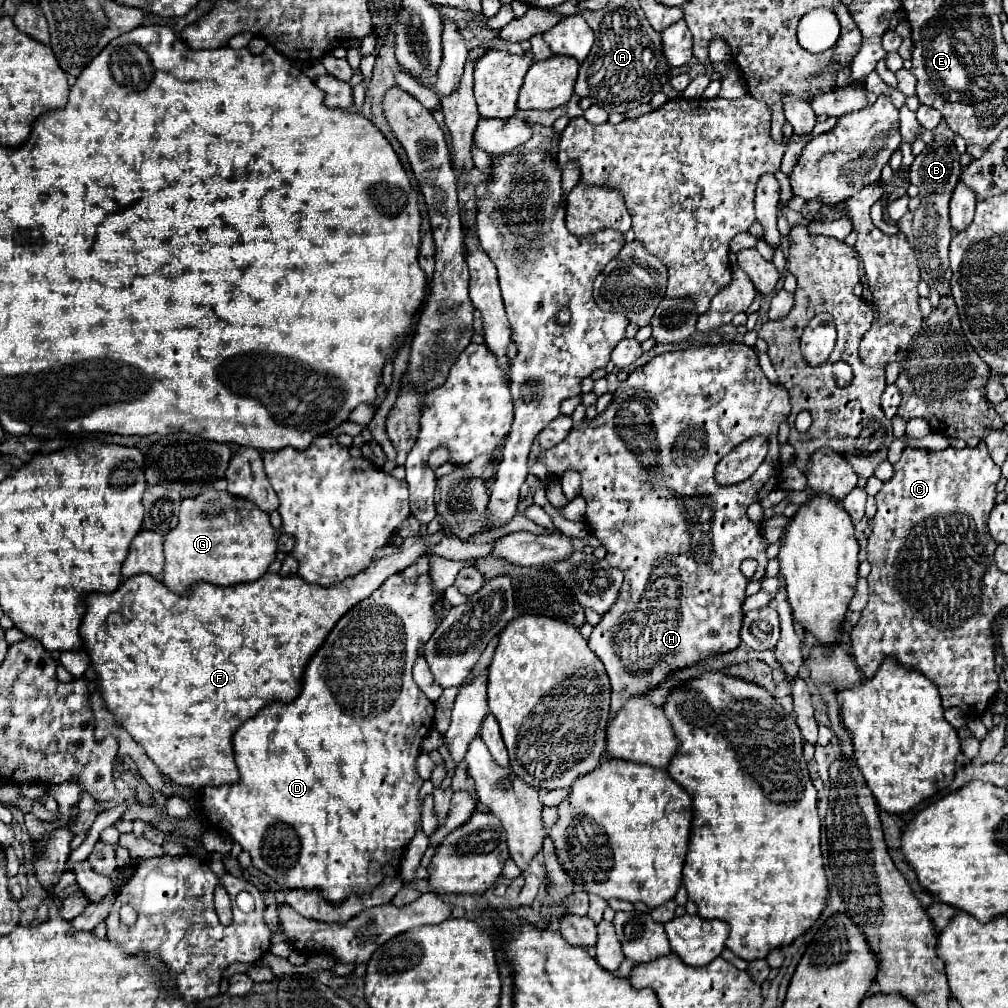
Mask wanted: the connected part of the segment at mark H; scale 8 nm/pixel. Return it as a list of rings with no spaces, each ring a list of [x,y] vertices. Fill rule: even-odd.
[[[742,343],[702,345],[666,351],[634,369],[620,381],[610,405],[602,413],[592,421],[574,425],[558,445],[540,449],[536,463],[546,465],[552,479],[560,479],[568,469],[576,469],[582,475],[582,497],[588,505],[584,521],[590,533],[606,547],[604,559],[624,571],[624,585],[616,603],[602,615],[602,621],[588,639],[590,649],[600,657],[610,677],[610,713],[616,713],[628,697],[642,695],[650,687],[656,687],[670,671],[740,645],[744,589],[750,581],[764,577],[768,563],[768,543],[760,525],[748,519],[746,509],[750,503],[762,501],[768,481],[778,483],[778,427],[788,415],[788,391],[766,379],[752,347]],[[756,435],[768,439],[768,457],[746,481],[720,487],[714,481],[716,463],[736,445]],[[746,557],[758,561],[752,579],[744,577],[740,571],[740,563]]]

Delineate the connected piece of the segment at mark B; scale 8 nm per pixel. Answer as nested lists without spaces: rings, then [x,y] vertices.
[[[934,135],[932,141],[926,143],[924,151],[916,155],[912,167],[910,167],[910,183],[916,183],[920,189],[920,207],[914,211],[912,219],[912,233],[914,233],[914,253],[918,259],[920,275],[922,279],[930,285],[936,287],[940,295],[946,295],[952,285],[952,269],[948,263],[948,245],[952,241],[952,227],[950,227],[950,217],[948,217],[948,201],[958,185],[960,177],[960,153],[954,147],[952,139],[944,135]]]

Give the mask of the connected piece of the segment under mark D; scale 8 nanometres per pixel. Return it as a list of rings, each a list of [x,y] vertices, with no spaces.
[[[422,557],[408,569],[404,569],[398,575],[388,577],[380,589],[376,589],[368,599],[360,601],[356,607],[352,607],[328,633],[320,649],[310,657],[302,681],[300,681],[300,693],[290,703],[272,701],[272,705],[266,705],[254,715],[252,719],[244,721],[236,733],[234,733],[234,757],[236,767],[240,773],[240,781],[236,785],[220,785],[220,787],[204,787],[198,797],[202,805],[204,817],[230,833],[230,837],[240,843],[242,851],[250,853],[252,865],[260,871],[264,871],[270,879],[274,879],[282,889],[296,889],[296,887],[314,887],[320,889],[320,893],[330,903],[340,903],[350,893],[366,893],[374,885],[378,885],[384,877],[396,875],[400,869],[402,849],[412,841],[416,827],[420,825],[420,803],[418,803],[418,789],[422,787],[422,779],[416,773],[414,761],[420,753],[420,743],[430,731],[430,725],[434,723],[434,703],[416,687],[412,679],[412,665],[418,655],[418,647],[428,641],[430,633],[436,631],[438,619],[434,617],[432,605],[442,593],[436,593],[430,585],[428,575],[428,557]]]

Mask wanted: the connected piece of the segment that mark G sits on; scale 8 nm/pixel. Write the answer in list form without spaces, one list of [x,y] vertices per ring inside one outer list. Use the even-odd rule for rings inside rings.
[[[206,491],[196,497],[186,497],[180,505],[178,513],[178,525],[170,529],[164,537],[164,571],[162,571],[162,581],[176,593],[184,593],[186,589],[192,587],[196,581],[206,581],[212,585],[236,585],[236,583],[248,583],[260,579],[268,565],[274,561],[274,555],[278,551],[278,543],[274,537],[274,527],[268,521],[266,511],[258,509],[254,503],[234,497],[228,491]]]

